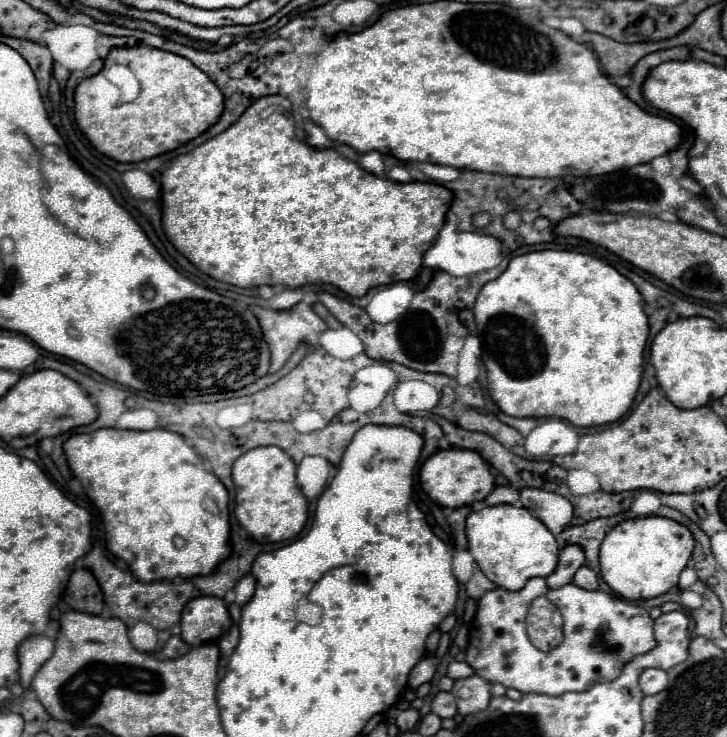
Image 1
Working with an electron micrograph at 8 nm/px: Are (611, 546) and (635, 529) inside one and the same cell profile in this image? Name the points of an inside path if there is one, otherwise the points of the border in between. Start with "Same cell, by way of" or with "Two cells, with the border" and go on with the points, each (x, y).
Same cell, by way of (622, 547)

